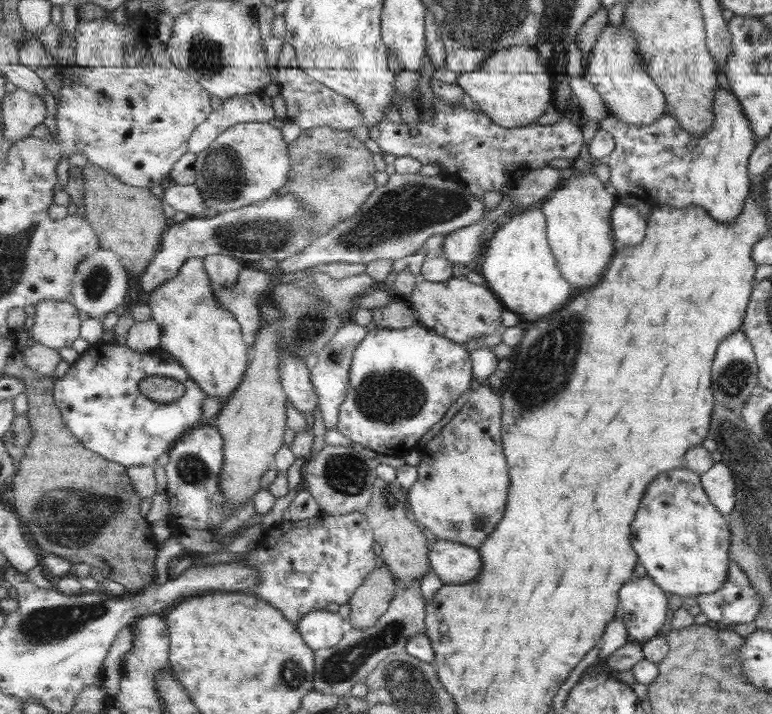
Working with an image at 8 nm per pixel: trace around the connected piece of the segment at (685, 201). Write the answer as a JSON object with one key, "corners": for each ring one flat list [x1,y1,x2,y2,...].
{"corners":[[717,87,715,102,712,104,715,122,712,129,701,136,693,136,679,122,666,114,655,124,643,128,635,128,625,124,617,116,608,114,600,121,600,128,610,132,616,140,615,150,605,158,610,169,610,186,615,193,630,194,638,197,650,206,667,205,675,208,700,206,720,222,733,222,744,206,753,179,748,174,748,156,755,148,755,133,739,100,730,89]]}

